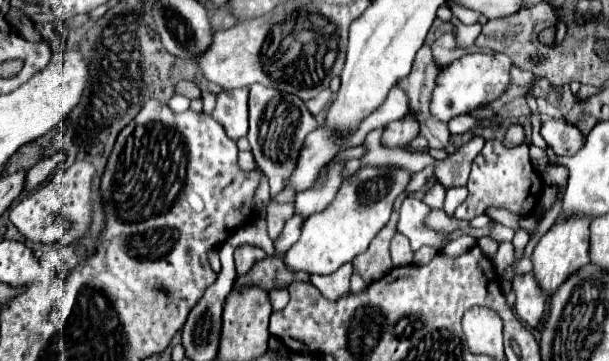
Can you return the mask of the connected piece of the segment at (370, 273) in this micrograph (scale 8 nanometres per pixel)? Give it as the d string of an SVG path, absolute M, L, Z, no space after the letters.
M400 194L394 202L394 210L392 216L388 220L388 224L376 234L376 238L372 240L370 248L362 254L358 254L352 262L354 262L354 270L362 276L362 280L366 284L376 282L376 278L382 278L384 274L388 274L388 270L392 270L392 260L390 260L390 252L388 252L388 244L396 232L396 224L398 224L398 208L400 202L404 200L406 194Z

